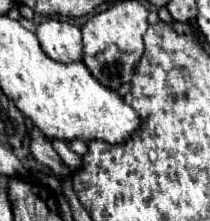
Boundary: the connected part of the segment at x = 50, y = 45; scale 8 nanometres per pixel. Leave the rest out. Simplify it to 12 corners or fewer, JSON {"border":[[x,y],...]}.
{"border":[[49,19],[35,31],[59,63],[83,59],[81,29]]}

